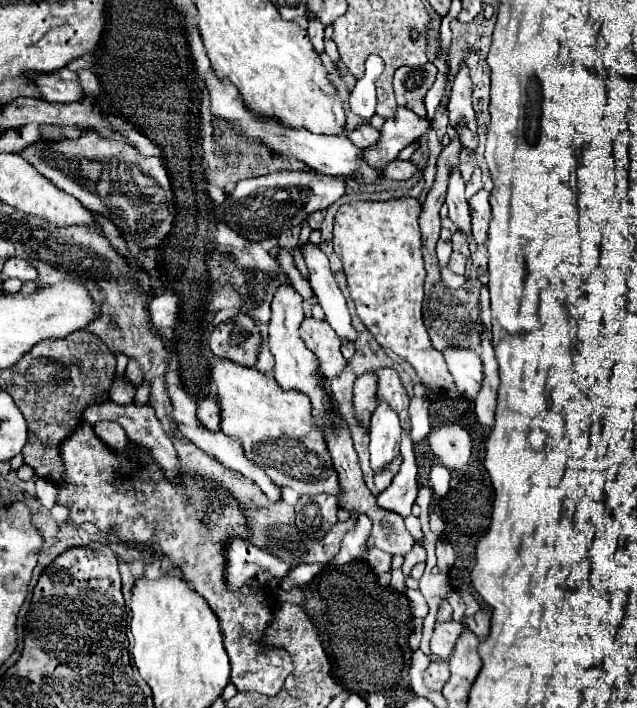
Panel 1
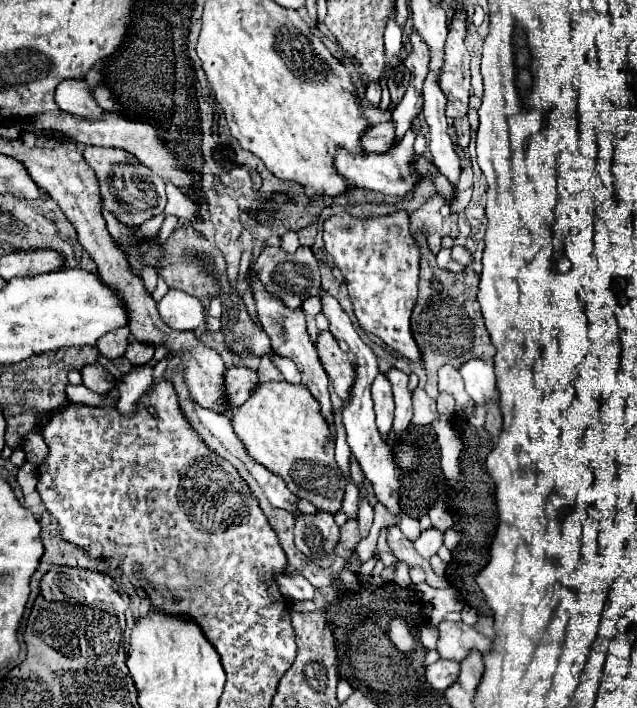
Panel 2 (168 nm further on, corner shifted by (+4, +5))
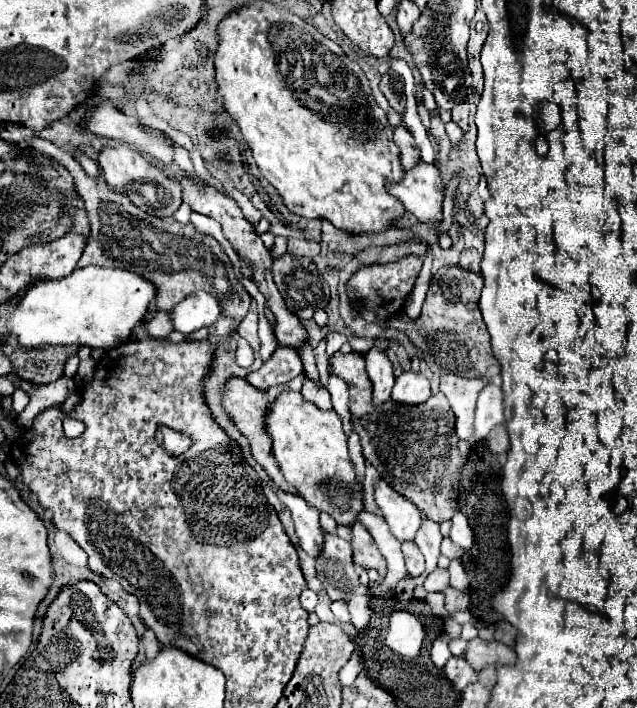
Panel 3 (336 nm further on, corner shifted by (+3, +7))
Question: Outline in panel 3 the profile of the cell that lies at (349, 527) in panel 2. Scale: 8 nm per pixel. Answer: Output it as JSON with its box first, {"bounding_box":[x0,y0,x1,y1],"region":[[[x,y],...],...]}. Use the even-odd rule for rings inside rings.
{"bounding_box":[352,522,386,574],"region":[[[356,522],[352,528],[352,552],[354,552],[354,562],[358,566],[366,570],[374,568],[380,574],[386,574],[386,560],[378,552],[376,544],[372,544],[372,536],[366,530],[366,526],[362,526],[360,522]]]}

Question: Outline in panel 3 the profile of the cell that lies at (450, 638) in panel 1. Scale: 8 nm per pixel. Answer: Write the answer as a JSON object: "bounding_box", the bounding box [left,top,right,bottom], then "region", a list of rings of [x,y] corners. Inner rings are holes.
{"bounding_box":[464,638,516,670],"region":[[[474,638],[468,644],[468,652],[464,656],[474,670],[484,670],[486,666],[514,666],[516,664],[516,652],[510,646],[504,646],[500,642],[484,642],[480,638]]]}

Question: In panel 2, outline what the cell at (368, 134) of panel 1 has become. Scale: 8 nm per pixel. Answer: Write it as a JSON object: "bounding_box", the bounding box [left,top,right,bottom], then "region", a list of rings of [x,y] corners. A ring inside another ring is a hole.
{"bounding_box":[359,122,395,152],"region":[[[381,122],[381,124],[369,126],[359,142],[361,142],[361,148],[367,152],[387,152],[395,142],[393,122]]]}

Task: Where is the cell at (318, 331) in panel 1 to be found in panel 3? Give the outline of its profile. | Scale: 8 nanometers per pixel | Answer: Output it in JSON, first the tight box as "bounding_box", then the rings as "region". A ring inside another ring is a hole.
{"bounding_box":[332,354,464,522],"region":[[[336,354],[332,358],[334,374],[346,380],[350,386],[350,412],[354,430],[362,440],[364,458],[378,470],[380,478],[386,480],[398,494],[418,506],[426,518],[434,522],[452,520],[454,512],[460,510],[454,502],[454,478],[460,472],[464,458],[458,452],[458,436],[454,430],[454,412],[444,394],[434,394],[428,402],[408,406],[386,402],[378,408],[372,406],[372,382],[364,368],[364,356]]]}

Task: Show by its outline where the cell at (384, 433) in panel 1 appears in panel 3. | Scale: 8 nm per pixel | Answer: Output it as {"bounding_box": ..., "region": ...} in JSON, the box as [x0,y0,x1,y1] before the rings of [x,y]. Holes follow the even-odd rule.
{"bounding_box":[366,348,394,406],"region":[[[372,348],[366,356],[366,370],[374,384],[374,406],[384,404],[390,400],[390,392],[394,386],[394,374],[392,374],[392,362],[386,356],[384,350]]]}

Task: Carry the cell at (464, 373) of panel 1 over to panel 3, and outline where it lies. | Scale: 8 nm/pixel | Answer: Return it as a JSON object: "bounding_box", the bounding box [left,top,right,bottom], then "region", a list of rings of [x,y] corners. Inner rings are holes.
{"bounding_box":[476,384,504,438],"region":[[[490,384],[482,390],[476,408],[476,438],[486,438],[488,432],[504,422],[504,404],[502,404],[502,388]]]}

